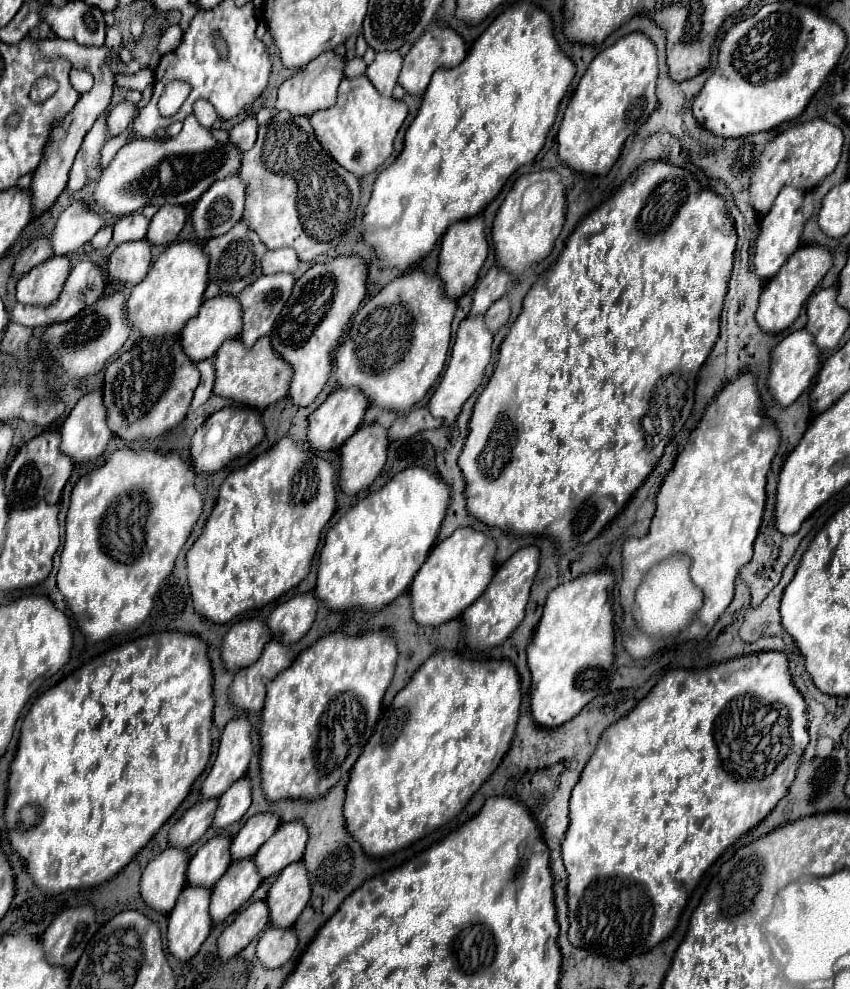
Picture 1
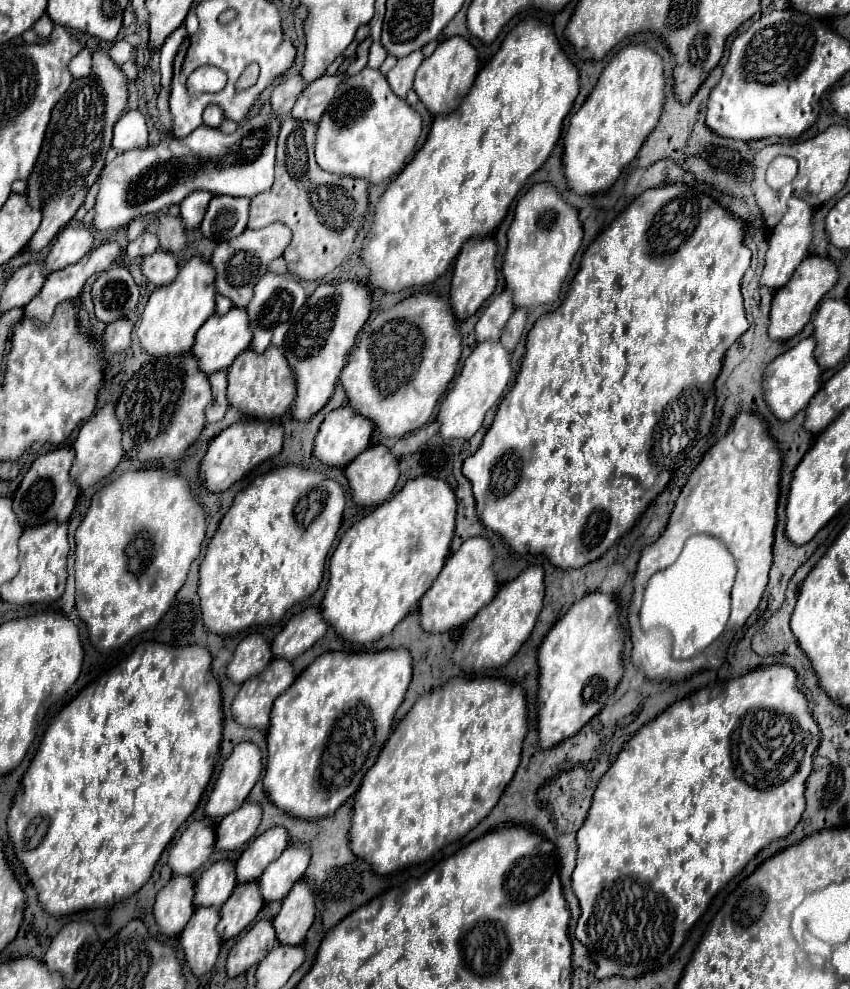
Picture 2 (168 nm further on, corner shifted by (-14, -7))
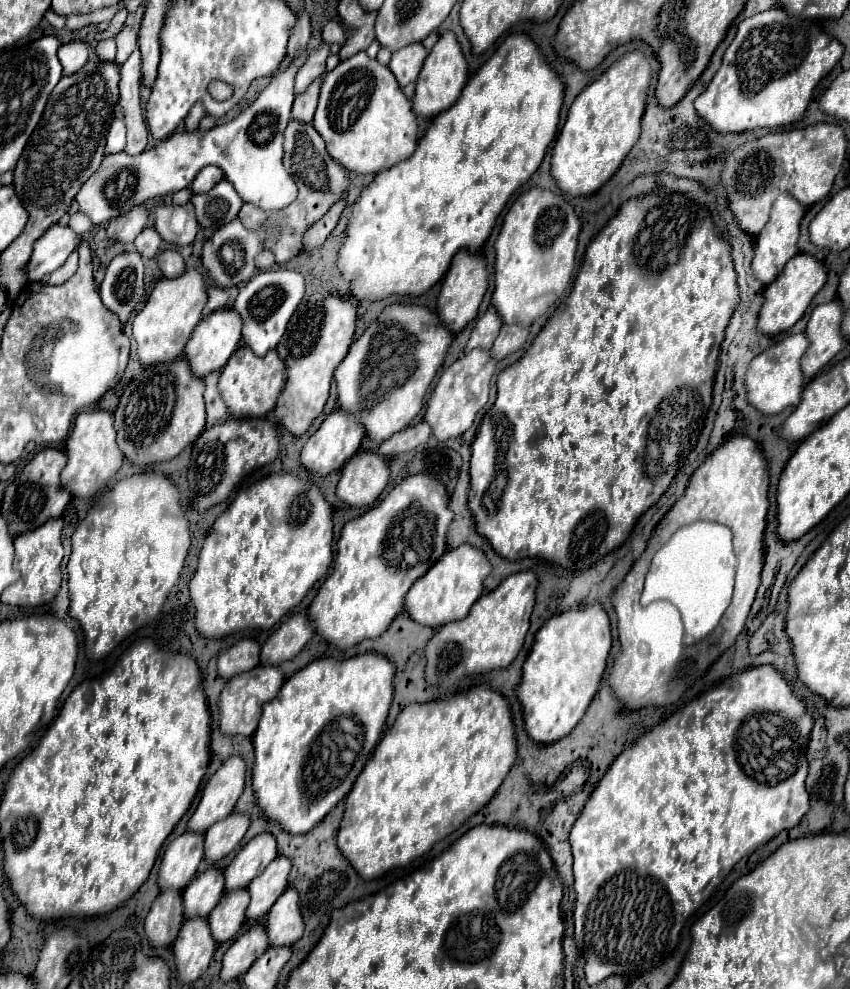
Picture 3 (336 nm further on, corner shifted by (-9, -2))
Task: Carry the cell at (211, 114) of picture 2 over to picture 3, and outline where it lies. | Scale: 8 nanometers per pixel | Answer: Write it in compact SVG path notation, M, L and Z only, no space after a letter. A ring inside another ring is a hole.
M196 107L188 117L186 117L186 121L184 121L184 129L188 129L188 131L194 131L198 128L200 119L206 115L204 113L204 109L202 107ZM198 109L198 111L196 111Z

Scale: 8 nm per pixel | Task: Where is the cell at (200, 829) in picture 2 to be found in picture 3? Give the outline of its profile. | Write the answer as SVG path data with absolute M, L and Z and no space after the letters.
M186 831L170 841L158 871L160 891L166 889L182 891L194 879L198 865L204 859L202 847L204 847L204 835L192 831Z

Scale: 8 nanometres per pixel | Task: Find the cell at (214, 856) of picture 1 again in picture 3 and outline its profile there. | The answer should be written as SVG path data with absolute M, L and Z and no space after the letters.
M208 869L192 879L192 883L182 891L184 919L208 917L210 911L224 895L224 875L218 869Z

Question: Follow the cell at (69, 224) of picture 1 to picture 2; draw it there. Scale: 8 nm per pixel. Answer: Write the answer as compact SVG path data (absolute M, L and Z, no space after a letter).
M85 226L63 228L45 260L45 264L47 264L45 272L51 274L59 268L75 264L79 258L83 258L93 248L93 242L95 242L95 234L93 234L93 230L89 230Z

